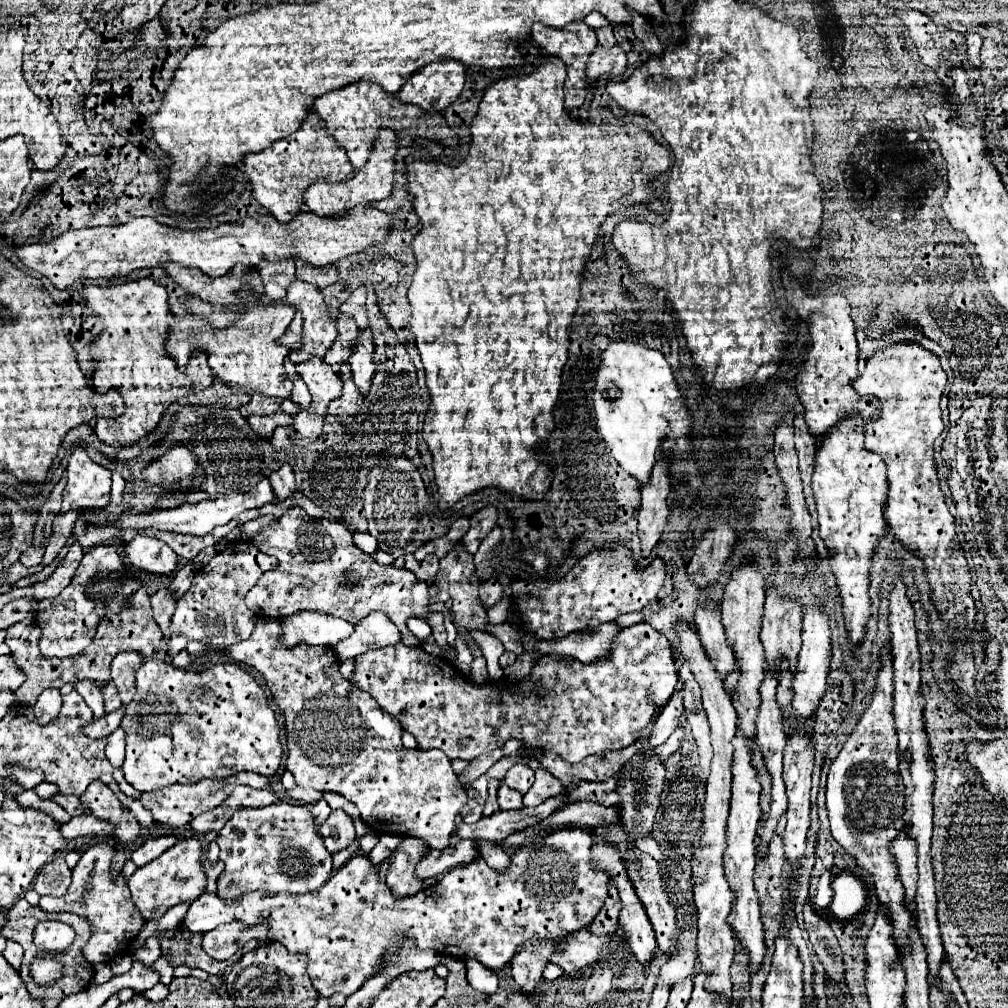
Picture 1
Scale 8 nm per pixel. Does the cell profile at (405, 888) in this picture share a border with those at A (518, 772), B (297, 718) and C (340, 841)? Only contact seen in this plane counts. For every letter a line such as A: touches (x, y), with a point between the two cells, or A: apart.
A: apart
B: touches (418, 837)
C: apart

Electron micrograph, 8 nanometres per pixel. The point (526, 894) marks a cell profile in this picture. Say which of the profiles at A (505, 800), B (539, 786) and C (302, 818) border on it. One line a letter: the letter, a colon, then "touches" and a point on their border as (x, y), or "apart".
A: apart
B: apart
C: touches (273, 892)

